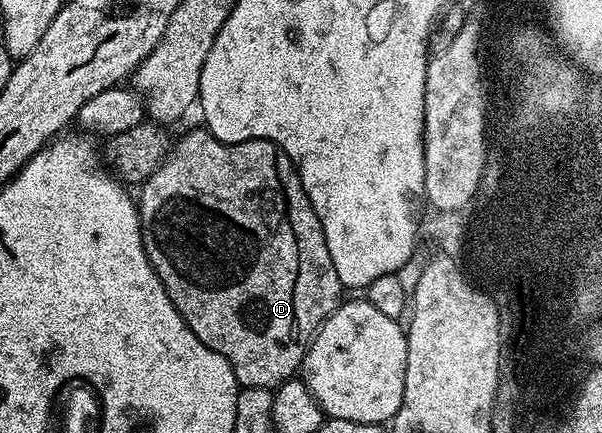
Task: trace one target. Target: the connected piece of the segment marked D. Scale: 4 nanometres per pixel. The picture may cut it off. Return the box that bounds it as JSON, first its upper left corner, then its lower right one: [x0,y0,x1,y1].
[138,129,342,389]

